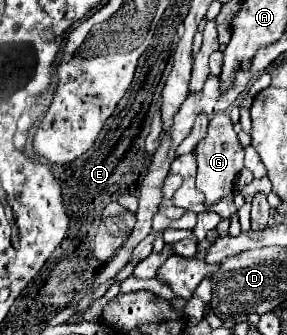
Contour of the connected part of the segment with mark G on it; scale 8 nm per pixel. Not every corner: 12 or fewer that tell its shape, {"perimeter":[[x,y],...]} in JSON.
{"perimeter":[[228,113],[196,147],[196,187],[208,205],[226,197],[244,149]]}

